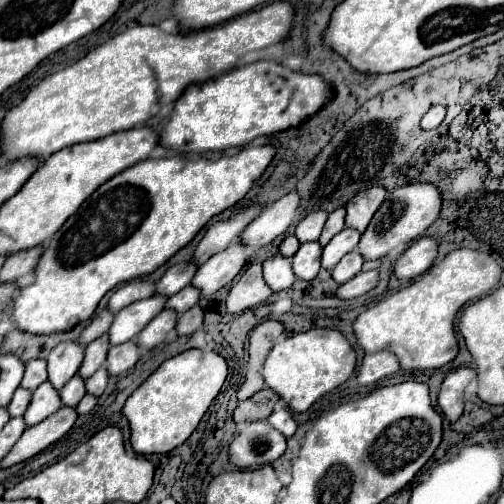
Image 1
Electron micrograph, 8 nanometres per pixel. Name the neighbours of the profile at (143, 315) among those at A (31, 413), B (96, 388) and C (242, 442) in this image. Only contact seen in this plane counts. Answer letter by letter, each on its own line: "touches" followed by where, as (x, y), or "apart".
A: apart
B: apart
C: apart

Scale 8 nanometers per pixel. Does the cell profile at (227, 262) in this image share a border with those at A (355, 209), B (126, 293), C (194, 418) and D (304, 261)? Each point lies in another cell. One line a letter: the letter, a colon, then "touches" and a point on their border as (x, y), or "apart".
A: apart
B: apart
C: apart
D: apart

